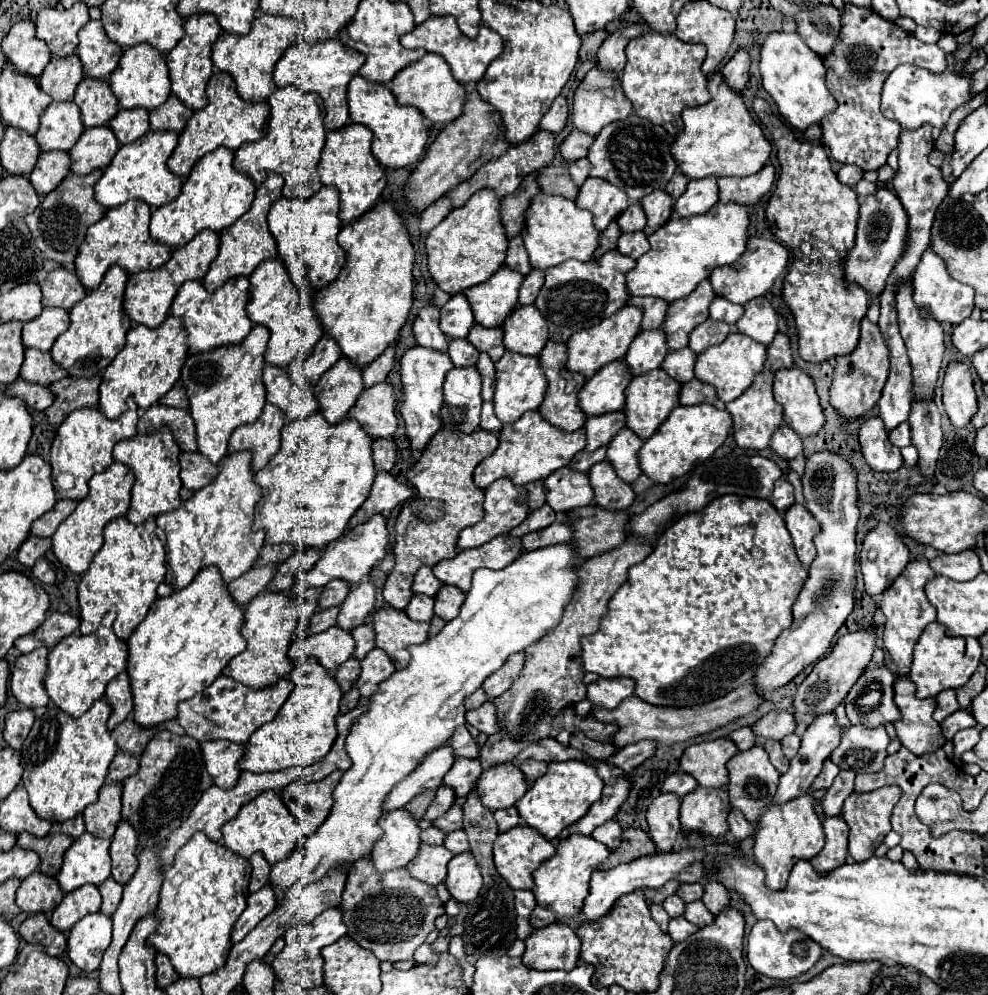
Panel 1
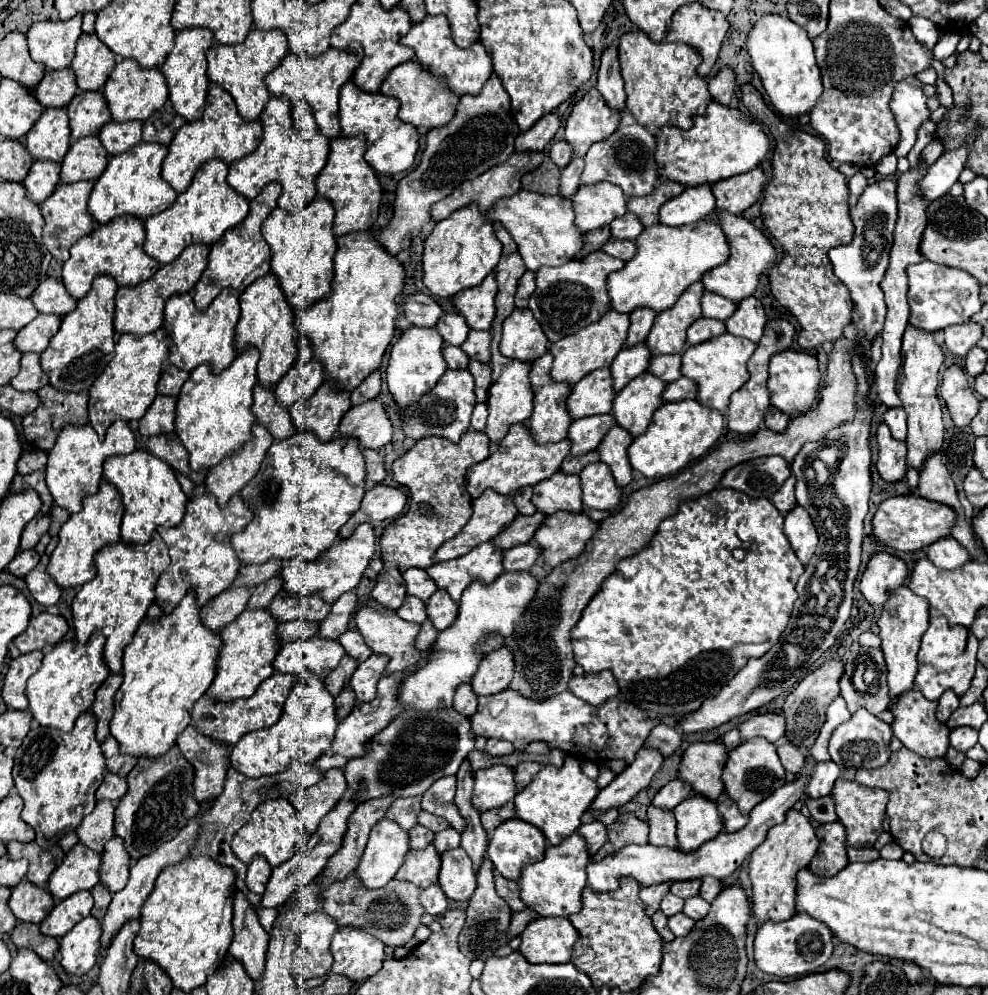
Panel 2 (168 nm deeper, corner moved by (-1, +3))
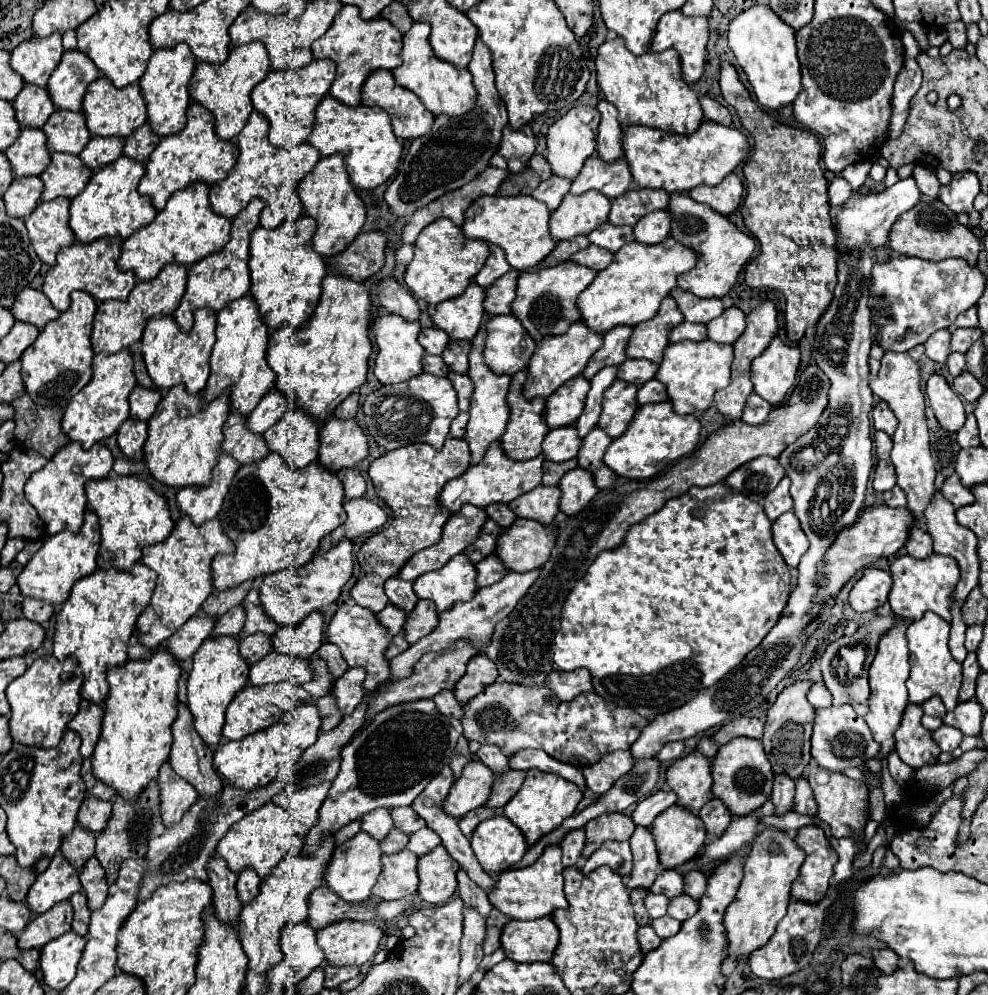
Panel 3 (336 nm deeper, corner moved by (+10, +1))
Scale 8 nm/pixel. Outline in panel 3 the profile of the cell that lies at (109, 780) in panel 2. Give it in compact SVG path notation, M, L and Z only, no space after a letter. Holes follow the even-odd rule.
M85 799L79 813L77 813L77 825L85 827L87 831L101 833L111 817L111 803L99 801L99 799Z

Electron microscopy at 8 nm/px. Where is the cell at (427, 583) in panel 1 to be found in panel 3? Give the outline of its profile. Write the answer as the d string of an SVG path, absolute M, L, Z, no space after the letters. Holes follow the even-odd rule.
M391 577L385 581L385 595L389 597L389 603L403 609L405 613L409 613L415 607L415 603L419 601L413 593L413 583L401 581L397 577Z

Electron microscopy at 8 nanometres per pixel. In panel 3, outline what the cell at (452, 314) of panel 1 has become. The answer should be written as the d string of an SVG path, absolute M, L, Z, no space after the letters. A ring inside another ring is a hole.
M437 327L423 329L419 333L419 343L425 349L425 353L429 353L429 355L441 355L443 349L447 347L447 341L449 341L449 337Z

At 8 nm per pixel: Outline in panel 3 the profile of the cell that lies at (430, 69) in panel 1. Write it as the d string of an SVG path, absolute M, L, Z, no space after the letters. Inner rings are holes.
M375 71L367 77L367 81L363 83L363 89L361 89L361 103L367 105L367 107L381 107L389 113L391 117L391 123L393 123L393 133L401 139L417 139L421 135L425 135L431 125L433 125L433 119L431 117L431 111L427 111L423 107L423 103L419 103L419 97L415 97L415 93L407 91L405 87L399 87L393 79L393 75L389 71Z

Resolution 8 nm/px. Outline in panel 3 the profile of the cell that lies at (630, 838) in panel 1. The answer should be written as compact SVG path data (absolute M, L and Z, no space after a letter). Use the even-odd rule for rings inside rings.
M605 813L599 815L597 819L591 819L585 825L585 837L587 843L583 847L583 857L587 859L597 847L599 843L607 841L607 839L615 839L615 841L629 841L629 837L635 831L635 823L631 817L623 815L623 813Z

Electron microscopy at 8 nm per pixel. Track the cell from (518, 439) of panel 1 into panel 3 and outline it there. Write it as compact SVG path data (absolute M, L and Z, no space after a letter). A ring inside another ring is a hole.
M499 441L491 443L485 457L481 459L479 465L469 467L461 477L451 479L443 491L441 491L441 505L445 509L449 509L451 513L457 513L465 503L471 503L475 507L485 509L491 503L509 503L513 499L517 499L523 493L529 493L531 489L535 489L541 483L541 475L543 475L543 457L535 457L529 461L511 461Z

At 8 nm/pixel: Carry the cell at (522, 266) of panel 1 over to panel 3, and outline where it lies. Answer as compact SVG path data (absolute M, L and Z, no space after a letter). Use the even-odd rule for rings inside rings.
M481 327L477 337L473 339L473 349L469 353L469 371L467 371L467 375L473 381L469 423L467 423L467 435L465 435L465 441L469 443L469 449L471 449L471 465L477 465L483 459L487 447L493 441L499 441L499 437L503 435L505 425L509 421L509 407L507 407L505 395L507 395L511 377L509 375L495 375L489 367L485 367L485 363L483 363L483 341L485 341L485 337L483 337L483 327Z

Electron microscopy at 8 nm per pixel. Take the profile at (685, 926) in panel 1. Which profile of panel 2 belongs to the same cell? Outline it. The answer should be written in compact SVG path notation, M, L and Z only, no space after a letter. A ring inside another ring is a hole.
M676 913L668 919L668 927L676 937L682 937L682 935L688 935L692 931L694 921L690 917L686 917L684 913Z

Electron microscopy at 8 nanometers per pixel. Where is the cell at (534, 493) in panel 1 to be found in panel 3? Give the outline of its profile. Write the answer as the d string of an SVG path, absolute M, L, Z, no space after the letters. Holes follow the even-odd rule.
M497 503L497 505L489 505L487 509L487 517L489 519L493 519L499 527L509 527L513 521L515 521L515 515L513 515L513 511L505 505L505 503Z

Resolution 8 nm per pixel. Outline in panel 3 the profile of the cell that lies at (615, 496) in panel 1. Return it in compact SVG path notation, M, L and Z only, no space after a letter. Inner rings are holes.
M575 467L569 473L565 473L563 479L559 481L559 489L561 489L559 509L565 515L579 513L597 495L593 475L581 467Z

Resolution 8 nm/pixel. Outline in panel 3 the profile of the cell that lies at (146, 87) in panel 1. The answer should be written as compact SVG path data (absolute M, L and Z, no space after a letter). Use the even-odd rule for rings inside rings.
M105 77L95 79L83 97L83 115L91 135L95 137L129 137L135 129L139 129L147 121L145 101L141 97L141 89L137 83L127 85L123 89L115 89L111 81Z

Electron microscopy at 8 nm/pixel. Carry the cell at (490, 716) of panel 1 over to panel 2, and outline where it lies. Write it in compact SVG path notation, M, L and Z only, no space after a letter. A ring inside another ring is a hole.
M504 689L496 695L480 697L478 711L470 717L472 731L484 737L506 739L514 743L516 749L524 749L530 741L546 741L550 747L564 749L578 761L608 761L624 759L634 761L634 755L642 749L652 727L658 725L654 719L646 719L646 711L630 705L618 697L604 705L588 705L586 701L574 697L570 691L554 695L546 701L530 701L514 689Z

